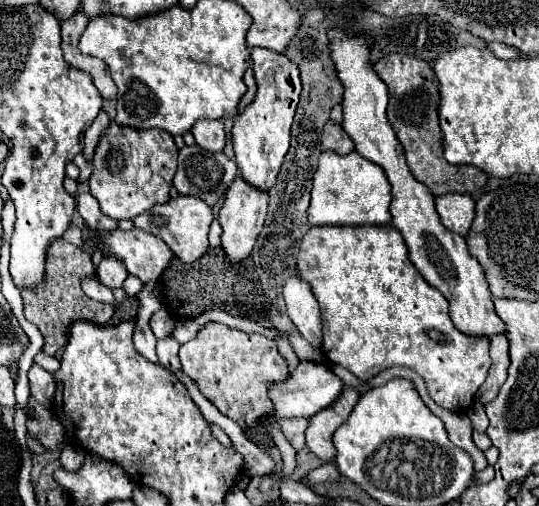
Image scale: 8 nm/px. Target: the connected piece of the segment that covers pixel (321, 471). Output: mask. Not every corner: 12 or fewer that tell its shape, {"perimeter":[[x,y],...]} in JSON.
{"perimeter":[[335,463],[310,471],[300,482],[306,486],[342,478]]}

